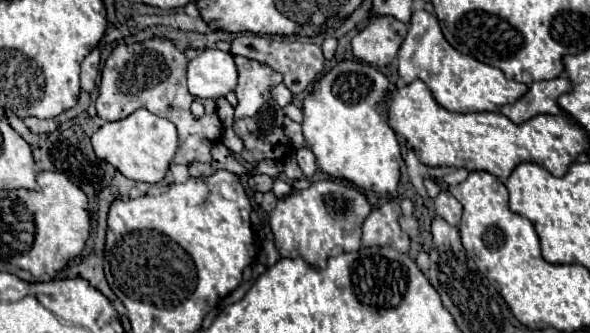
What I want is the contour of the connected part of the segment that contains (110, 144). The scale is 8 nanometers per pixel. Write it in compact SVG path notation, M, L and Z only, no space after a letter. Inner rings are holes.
M137 109L125 119L107 121L103 127L99 127L91 135L91 145L99 159L111 163L125 177L145 183L157 183L165 177L165 171L177 151L177 131L171 121L157 117L147 109Z

